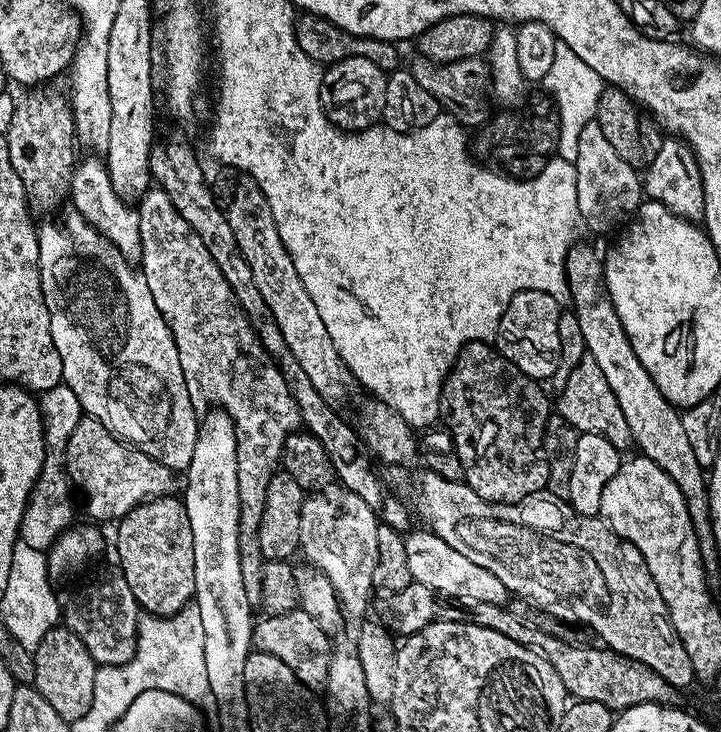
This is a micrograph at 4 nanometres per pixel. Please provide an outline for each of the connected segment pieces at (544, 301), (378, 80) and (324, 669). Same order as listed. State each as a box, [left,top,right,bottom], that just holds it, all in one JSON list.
[[494,290,562,381],[320,58,388,132],[252,610,334,690]]

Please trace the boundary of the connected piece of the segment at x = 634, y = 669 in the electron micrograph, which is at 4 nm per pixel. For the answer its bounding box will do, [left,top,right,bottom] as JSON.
[478,604,681,710]

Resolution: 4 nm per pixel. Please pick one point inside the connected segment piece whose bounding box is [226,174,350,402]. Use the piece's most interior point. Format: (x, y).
(249, 215)

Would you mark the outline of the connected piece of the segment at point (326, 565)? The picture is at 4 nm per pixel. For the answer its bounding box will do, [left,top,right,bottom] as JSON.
[300,482,378,616]

